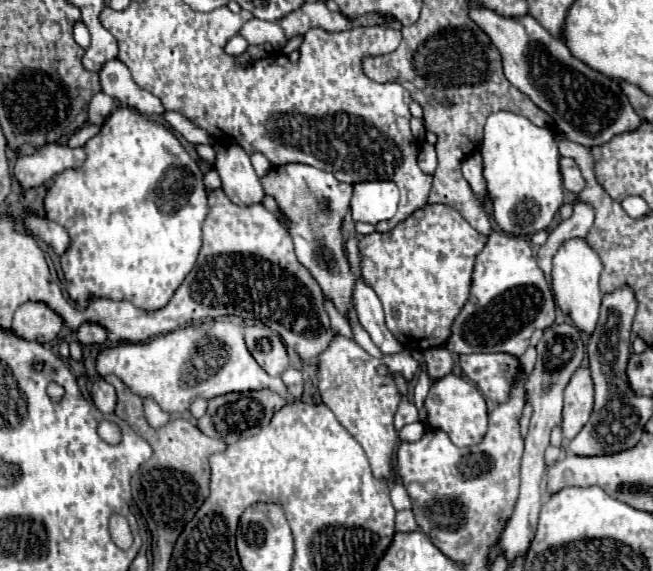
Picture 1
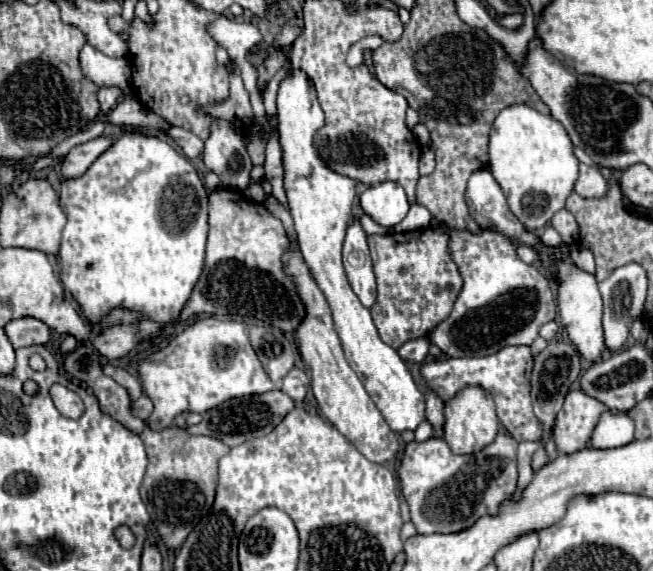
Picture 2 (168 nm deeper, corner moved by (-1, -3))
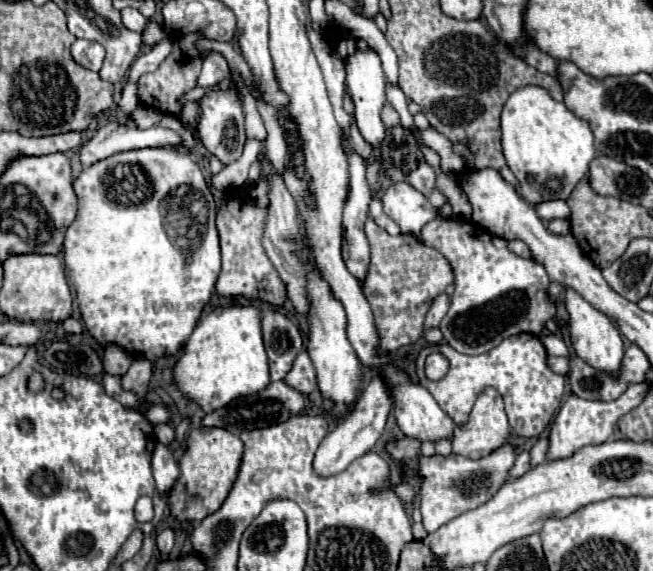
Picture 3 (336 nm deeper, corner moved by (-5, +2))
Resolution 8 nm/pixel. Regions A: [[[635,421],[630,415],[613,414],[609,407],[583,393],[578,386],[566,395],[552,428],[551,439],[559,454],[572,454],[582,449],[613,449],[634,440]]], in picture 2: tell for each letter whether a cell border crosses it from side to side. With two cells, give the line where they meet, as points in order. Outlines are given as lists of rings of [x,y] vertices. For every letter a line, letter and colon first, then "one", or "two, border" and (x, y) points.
A: two, border (609, 411), (606, 411), (595, 424), (590, 435), (589, 447)

